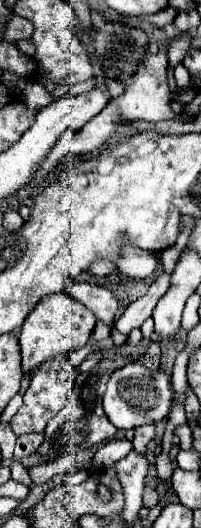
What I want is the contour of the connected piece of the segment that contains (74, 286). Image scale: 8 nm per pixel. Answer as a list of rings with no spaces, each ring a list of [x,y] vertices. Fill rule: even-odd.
[[[71,281],[67,285],[67,291],[81,301],[97,319],[105,321],[107,325],[113,325],[119,301],[113,295],[113,291],[109,291],[103,285],[91,285],[85,281]]]

